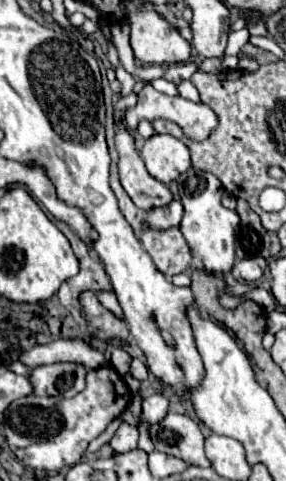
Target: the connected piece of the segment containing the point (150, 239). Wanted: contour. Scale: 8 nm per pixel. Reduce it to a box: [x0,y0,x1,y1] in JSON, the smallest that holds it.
[141,227,191,277]

